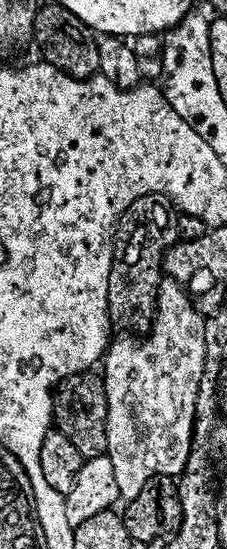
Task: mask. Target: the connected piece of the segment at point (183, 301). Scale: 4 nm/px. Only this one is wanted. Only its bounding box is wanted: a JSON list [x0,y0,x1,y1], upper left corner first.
[102,276,206,502]

